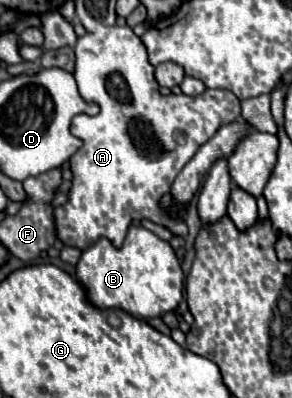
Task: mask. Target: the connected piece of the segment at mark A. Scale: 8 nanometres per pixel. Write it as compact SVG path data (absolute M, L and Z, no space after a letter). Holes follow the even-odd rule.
M101 27L101 31L95 33L85 33L83 37L77 39L75 45L77 53L77 65L75 65L75 79L79 93L85 101L97 103L101 107L97 117L75 117L71 125L71 133L79 139L83 139L83 147L71 157L71 171L73 171L73 187L69 189L69 203L63 207L55 207L55 217L57 217L57 237L77 249L87 249L97 241L97 237L107 237L113 245L121 247L121 241L125 239L125 231L131 225L131 221L139 219L151 219L153 223L163 225L171 229L173 235L185 237L188 233L187 225L179 218L169 220L161 215L161 209L157 201L161 199L163 193L167 193L177 177L177 173L183 169L183 165L193 157L193 153L213 137L213 133L219 129L219 125L237 121L241 117L241 101L237 99L235 93L227 89L205 89L205 93L197 97L189 95L167 95L163 97L159 93L159 85L153 79L153 67L147 61L145 45L141 39L129 29L129 27ZM109 73L121 73L125 77L125 85L129 85L129 101L117 101L109 89L105 89L105 81L109 81ZM135 121L145 121L153 133L153 139L159 145L159 151L153 153L143 153L135 137L131 135L131 125Z

